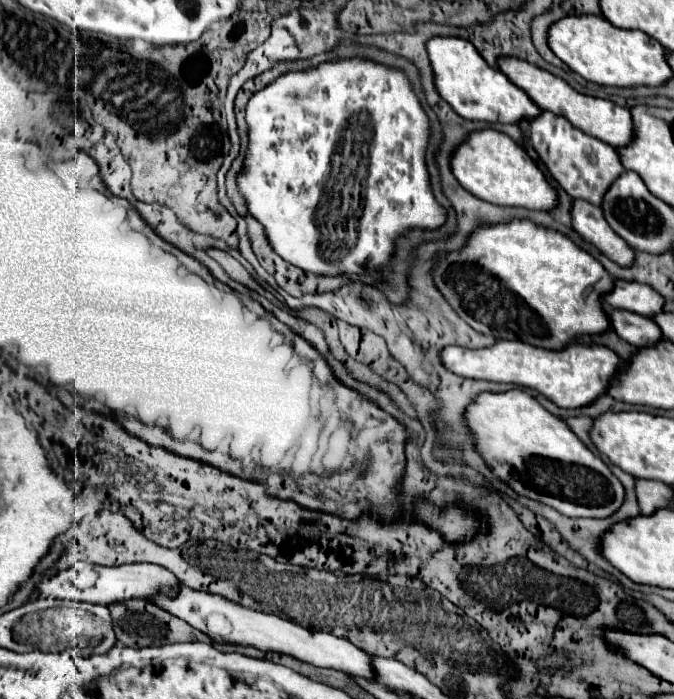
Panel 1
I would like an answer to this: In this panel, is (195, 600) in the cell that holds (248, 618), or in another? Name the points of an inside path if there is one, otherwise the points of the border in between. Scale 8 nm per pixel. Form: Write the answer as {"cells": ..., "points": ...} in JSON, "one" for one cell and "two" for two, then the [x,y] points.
{"cells":"one","points":[[221,609]]}

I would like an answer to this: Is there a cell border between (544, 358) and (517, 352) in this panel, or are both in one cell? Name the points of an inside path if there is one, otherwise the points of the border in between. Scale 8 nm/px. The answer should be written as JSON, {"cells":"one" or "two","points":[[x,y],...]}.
{"cells":"one","points":[[531,354]]}

